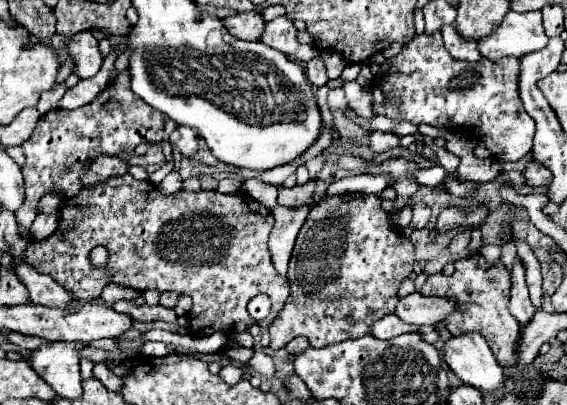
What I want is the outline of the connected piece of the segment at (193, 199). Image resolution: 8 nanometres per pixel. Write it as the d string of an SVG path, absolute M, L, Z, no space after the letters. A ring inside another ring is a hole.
M129 173L111 177L103 183L81 187L75 197L63 199L55 233L43 241L29 241L21 259L37 273L51 275L59 285L65 285L75 299L83 301L99 299L103 287L109 283L133 287L137 291L159 289L189 295L193 299L191 313L187 315L191 335L209 337L223 331L225 337L233 341L235 335L247 331L247 327L255 323L255 319L247 313L251 297L265 293L271 299L271 313L259 321L261 327L271 325L273 317L281 311L289 297L289 281L275 271L267 249L267 239L273 229L273 213L245 193L241 195L241 199L237 199L237 193L223 195L219 191L177 191L173 195L163 195L155 191L151 181L137 181ZM97 245L103 245L109 251L105 267L95 267L89 261L89 253Z

